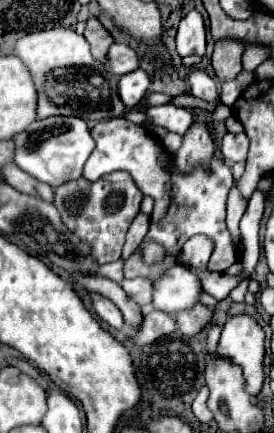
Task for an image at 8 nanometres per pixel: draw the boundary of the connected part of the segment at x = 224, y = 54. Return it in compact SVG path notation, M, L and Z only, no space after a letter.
M226 39L226 43L224 41L216 43L212 53L212 67L220 81L234 79L242 71L242 65L240 65L242 51L244 51L244 45L240 45L240 41L234 43L232 39Z

